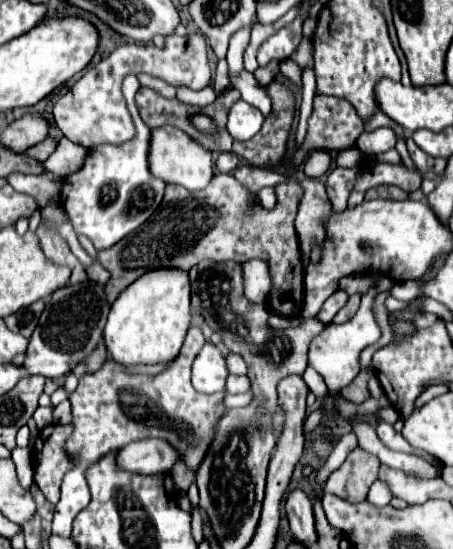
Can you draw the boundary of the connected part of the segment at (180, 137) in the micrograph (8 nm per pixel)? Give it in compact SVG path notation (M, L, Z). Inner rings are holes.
M164 125L158 129L152 129L152 141L150 141L150 169L154 177L164 179L172 185L182 185L190 191L204 189L212 177L214 177L214 157L212 151L204 149L198 141L188 137L184 131Z

